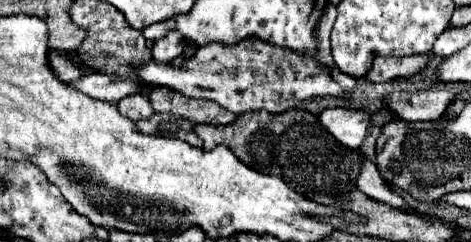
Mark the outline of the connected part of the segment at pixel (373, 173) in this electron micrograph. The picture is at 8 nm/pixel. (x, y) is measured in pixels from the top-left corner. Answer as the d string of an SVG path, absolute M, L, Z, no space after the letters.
M365 160L365 164L363 164L357 188L363 194L371 196L373 200L379 200L383 204L391 204L393 208L399 208L403 212L413 212L413 208L407 206L407 202L387 186L387 182L381 178L377 166L373 162L369 162L369 160Z

